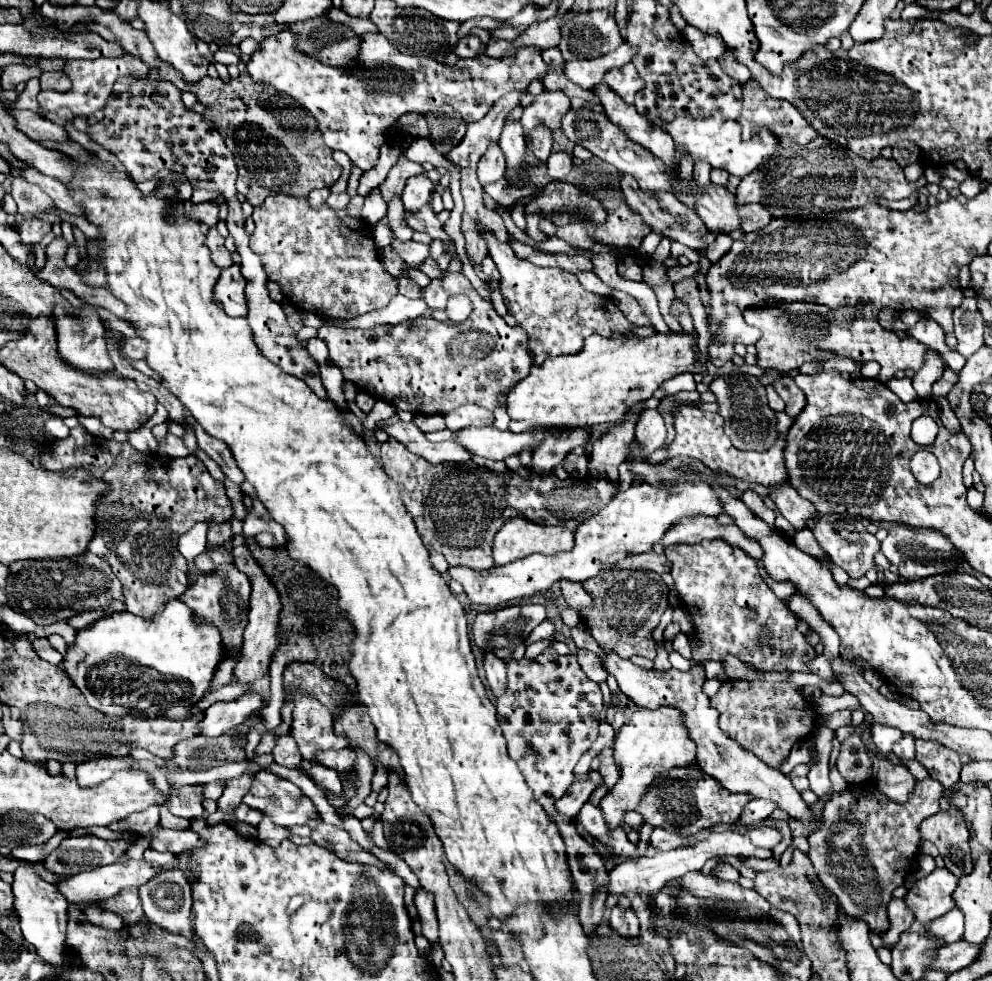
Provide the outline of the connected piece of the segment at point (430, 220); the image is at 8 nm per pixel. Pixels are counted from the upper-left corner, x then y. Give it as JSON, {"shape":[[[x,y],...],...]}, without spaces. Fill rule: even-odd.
{"shape":[[[423,206],[417,214],[413,214],[413,216],[405,216],[407,218],[407,224],[413,228],[413,230],[417,230],[417,232],[425,232],[425,234],[429,234],[429,238],[439,238],[441,242],[443,242],[443,248],[445,248],[445,252],[451,252],[451,236],[443,230],[443,226],[441,226],[441,222],[437,220],[437,216],[435,216],[435,212],[429,208],[429,206]]]}

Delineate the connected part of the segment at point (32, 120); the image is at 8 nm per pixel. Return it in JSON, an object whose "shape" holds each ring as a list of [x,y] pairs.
{"shape":[[[9,110],[9,114],[13,114],[17,118],[17,128],[21,128],[21,132],[31,136],[31,140],[35,140],[35,142],[43,142],[43,140],[67,142],[67,140],[71,140],[69,134],[65,132],[65,128],[35,114],[33,110]]]}

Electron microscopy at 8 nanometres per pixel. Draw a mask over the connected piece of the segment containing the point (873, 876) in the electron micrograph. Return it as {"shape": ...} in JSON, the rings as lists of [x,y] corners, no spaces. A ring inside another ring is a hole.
{"shape":[[[927,778],[917,782],[907,804],[893,804],[891,800],[885,800],[871,782],[865,784],[865,788],[849,788],[843,794],[833,792],[829,796],[819,826],[813,828],[807,838],[807,856],[819,880],[833,890],[847,916],[865,920],[873,932],[889,928],[885,908],[891,900],[891,892],[911,876],[913,860],[919,850],[917,826],[927,816],[939,812],[941,794],[941,784]],[[843,828],[861,828],[861,844],[855,844],[853,848],[843,846]]]}

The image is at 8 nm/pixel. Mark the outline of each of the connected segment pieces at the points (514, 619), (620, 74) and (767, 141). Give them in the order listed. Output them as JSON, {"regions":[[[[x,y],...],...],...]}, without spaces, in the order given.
{"regions":[[[[541,604],[509,606],[495,612],[477,614],[475,618],[475,644],[481,652],[493,652],[503,662],[511,660],[511,652],[523,644],[529,632],[545,620]]],[[[625,64],[621,68],[613,68],[605,74],[603,82],[615,90],[627,104],[633,104],[633,96],[635,92],[639,92],[643,88],[643,80],[637,76],[637,70],[633,68],[633,64]]],[[[675,118],[673,122],[661,124],[661,128],[673,138],[677,148],[685,148],[691,160],[707,160],[713,168],[727,170],[733,176],[747,176],[757,166],[761,166],[777,146],[777,138],[769,130],[753,132],[751,140],[741,140],[741,126],[733,120],[693,120],[693,118]]]]}

